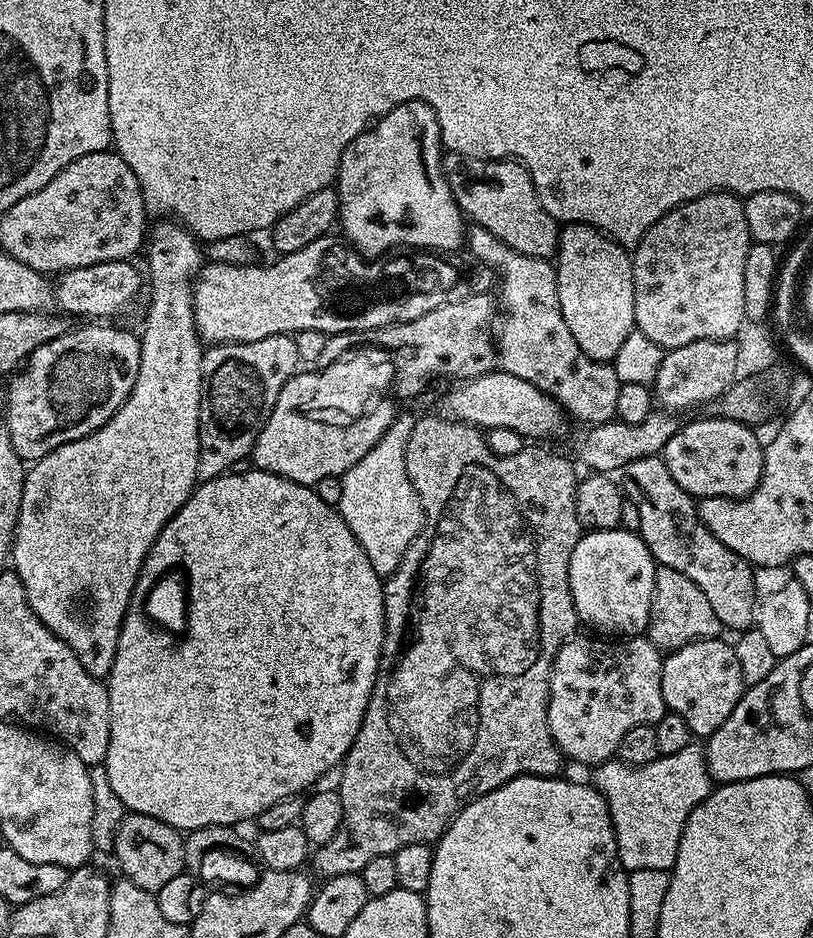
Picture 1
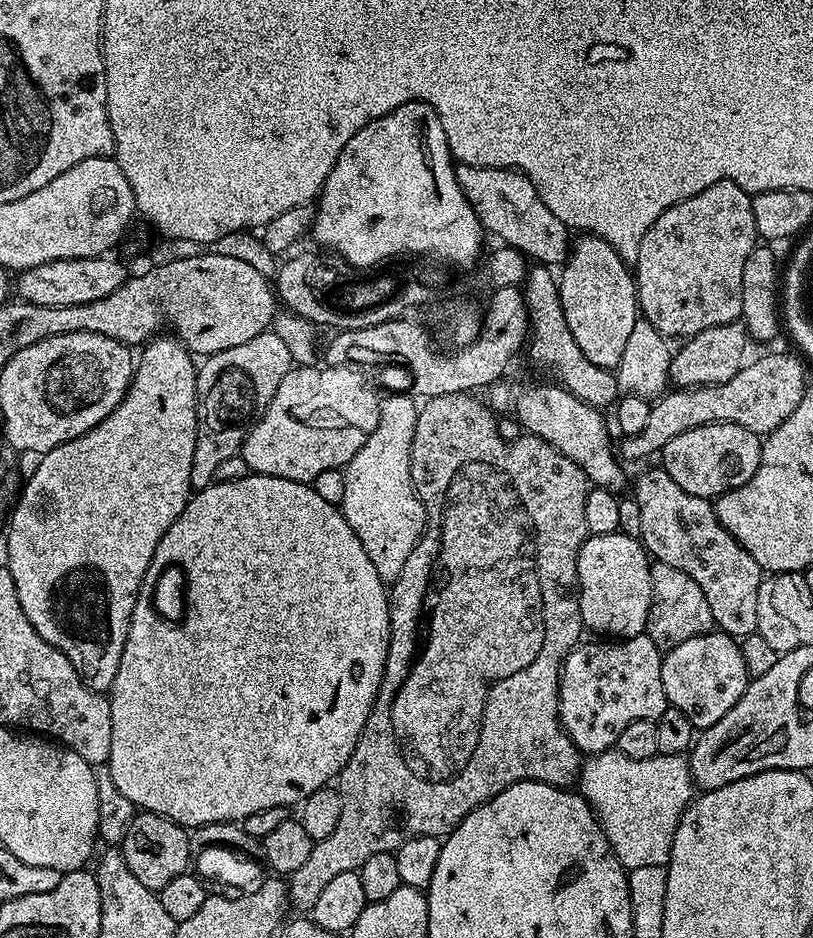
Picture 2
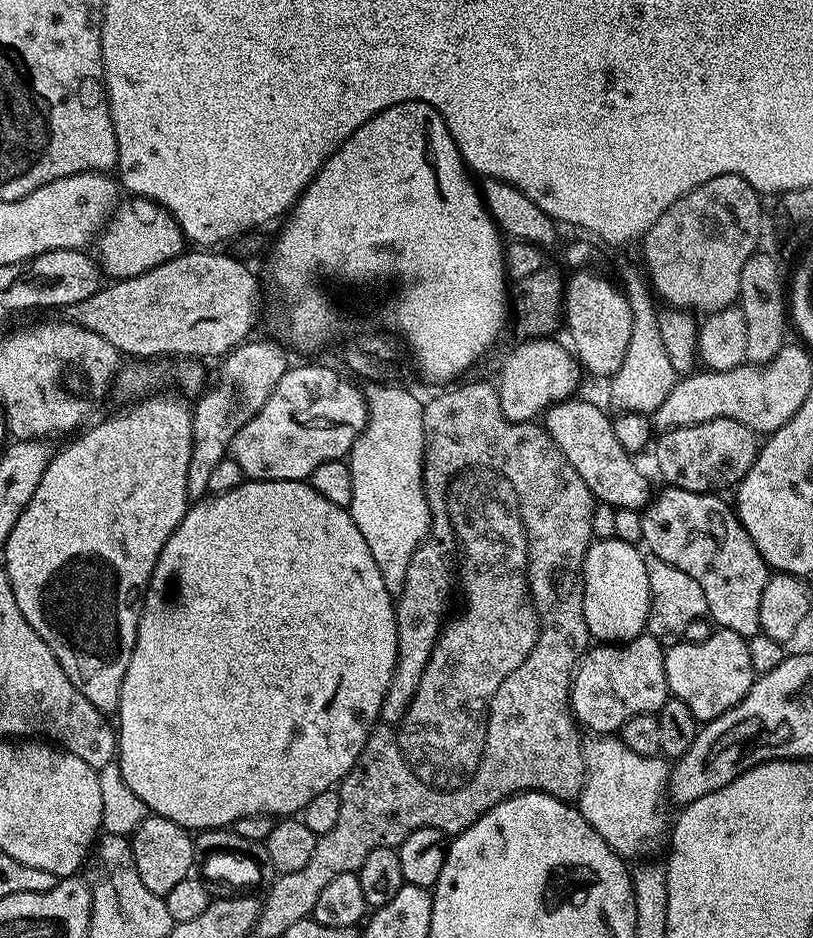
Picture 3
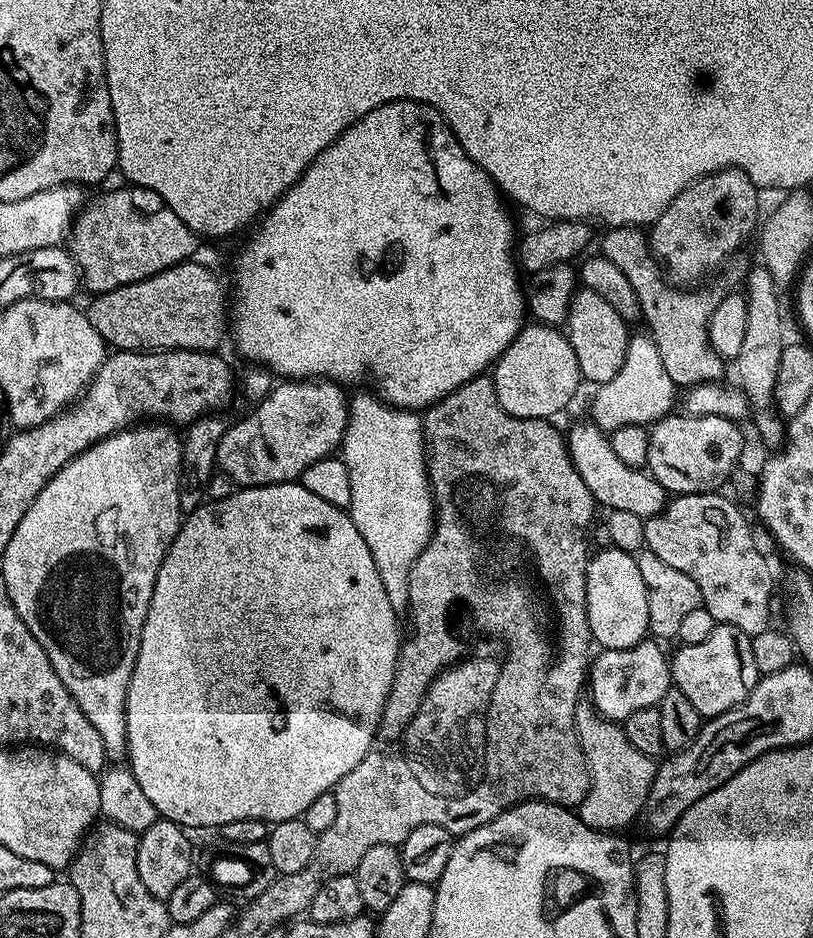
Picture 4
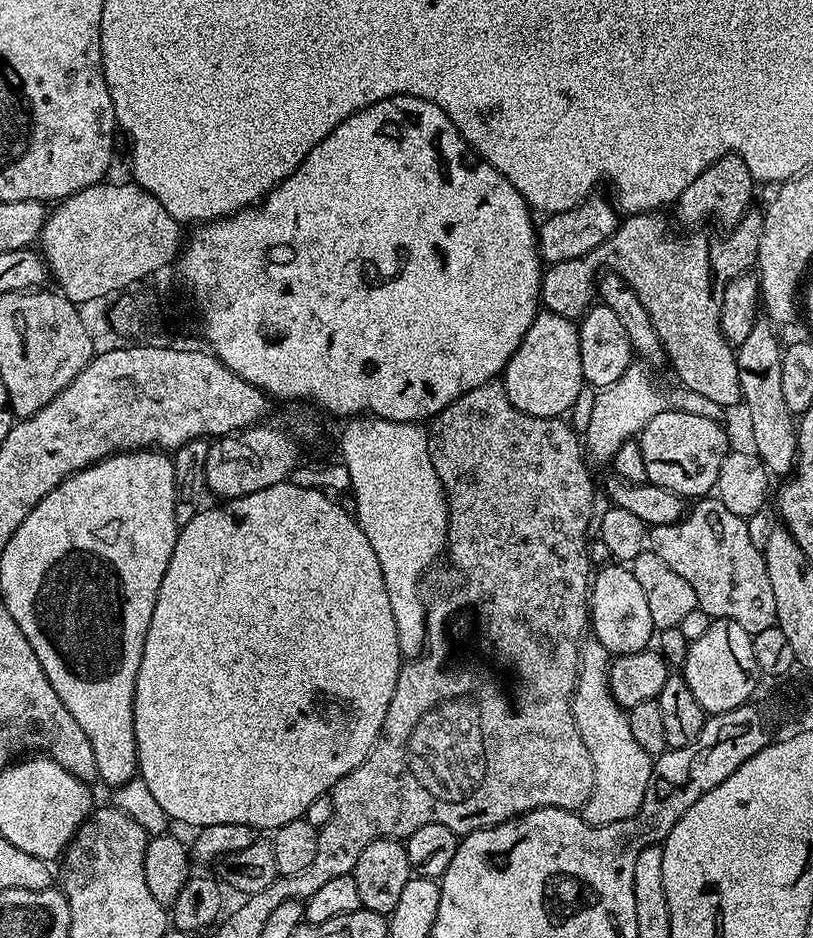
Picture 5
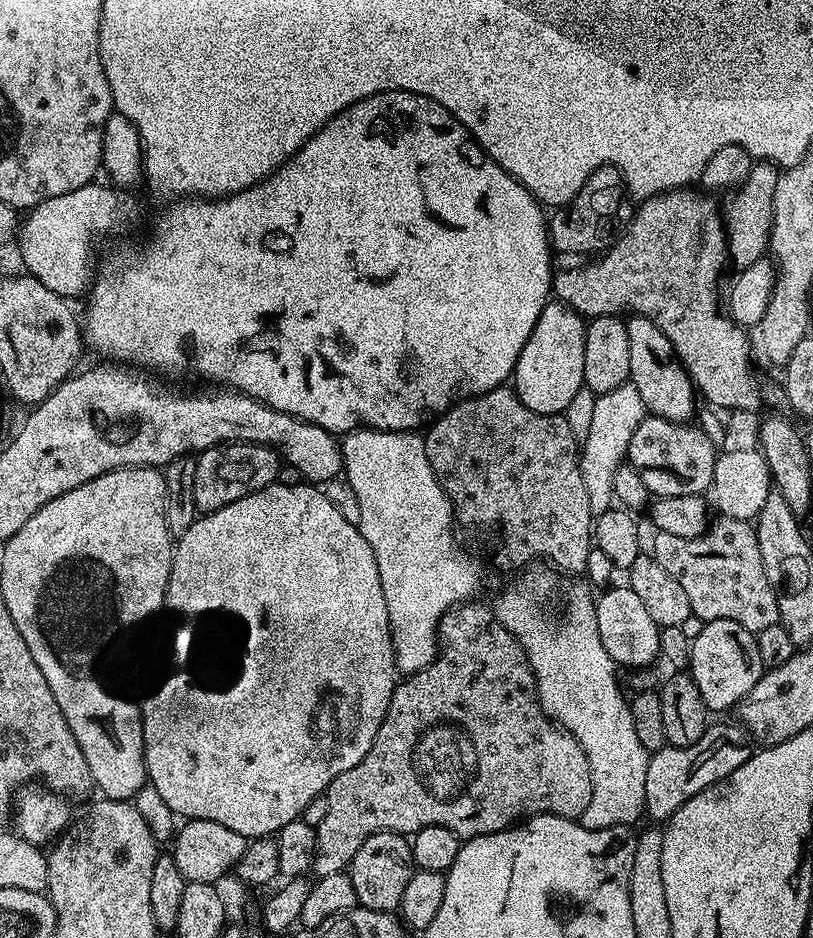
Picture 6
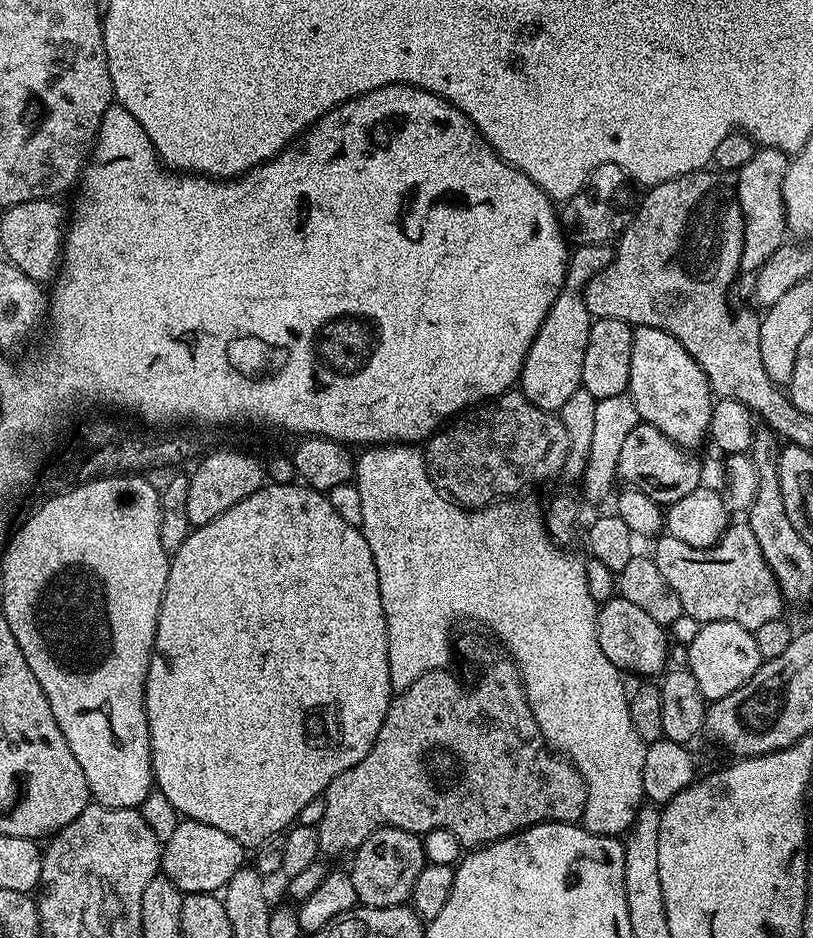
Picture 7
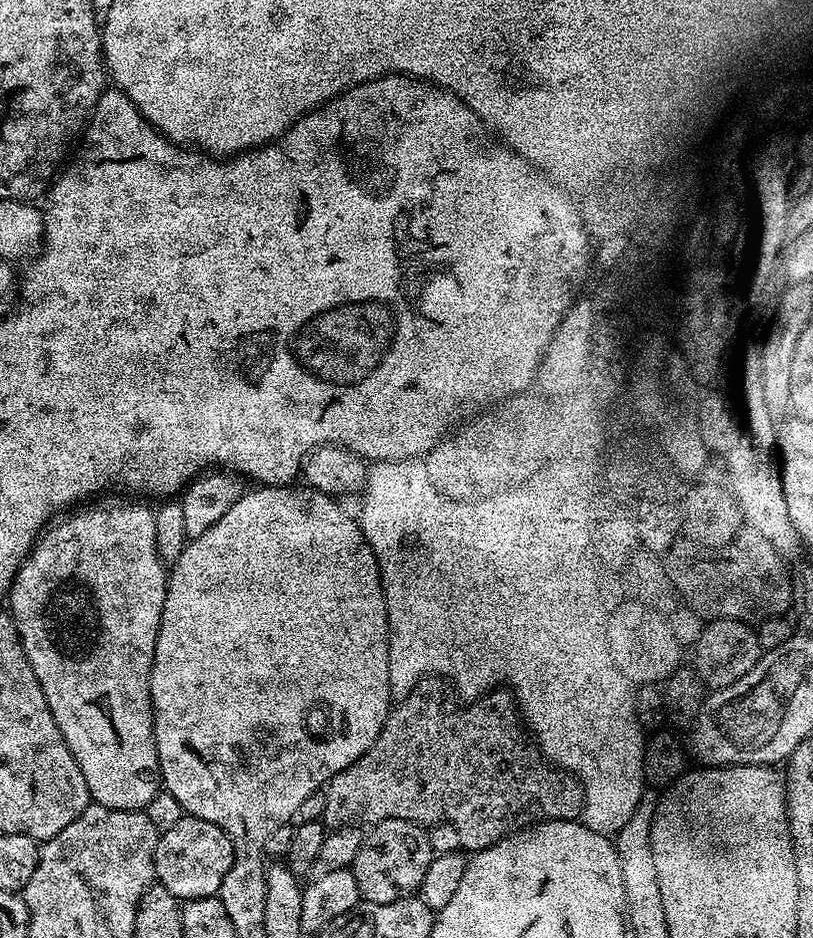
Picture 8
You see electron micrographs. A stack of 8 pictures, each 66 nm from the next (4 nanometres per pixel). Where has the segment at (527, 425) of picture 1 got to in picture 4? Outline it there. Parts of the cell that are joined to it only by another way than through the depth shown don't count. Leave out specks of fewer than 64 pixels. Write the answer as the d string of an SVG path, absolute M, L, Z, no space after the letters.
M584 418L581 424L567 429L568 453L578 470L582 474L582 482L596 499L597 505L608 510L626 510L629 514L638 514L644 521L658 514L664 509L670 499L670 494L659 484L651 472L626 466L618 454L614 454L614 446L608 441L609 433L603 432L591 419Z

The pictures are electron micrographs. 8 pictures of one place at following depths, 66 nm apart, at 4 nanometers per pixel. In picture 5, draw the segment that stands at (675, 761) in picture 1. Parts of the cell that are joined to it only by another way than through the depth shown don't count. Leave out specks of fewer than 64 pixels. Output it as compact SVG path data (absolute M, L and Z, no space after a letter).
M595 638L581 643L580 668L570 703L572 720L582 734L582 742L586 742L586 750L590 750L590 762L594 762L594 790L582 809L586 824L622 822L636 815L652 773L653 757L638 746L634 734L630 734L627 711L612 696L608 685L609 663L610 654Z

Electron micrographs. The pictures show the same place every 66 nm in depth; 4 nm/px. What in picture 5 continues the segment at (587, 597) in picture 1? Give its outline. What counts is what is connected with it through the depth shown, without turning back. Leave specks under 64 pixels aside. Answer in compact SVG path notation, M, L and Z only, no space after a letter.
M609 562L595 573L590 584L590 632L600 645L613 657L643 652L654 635L650 606L646 606L646 594L638 586L631 567Z

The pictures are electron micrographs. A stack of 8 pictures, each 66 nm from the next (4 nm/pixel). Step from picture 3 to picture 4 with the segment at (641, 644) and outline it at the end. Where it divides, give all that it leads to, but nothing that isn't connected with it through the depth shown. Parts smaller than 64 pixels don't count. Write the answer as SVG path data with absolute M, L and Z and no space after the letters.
M652 638L629 648L606 648L591 657L586 673L586 692L592 695L591 707L605 720L622 722L638 710L655 708L674 687L669 653L664 653Z

